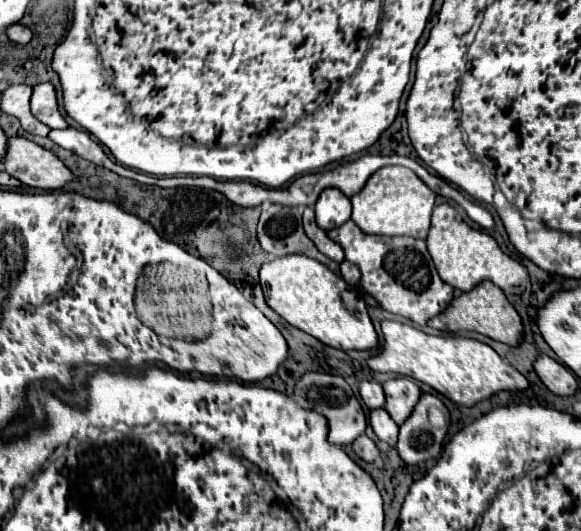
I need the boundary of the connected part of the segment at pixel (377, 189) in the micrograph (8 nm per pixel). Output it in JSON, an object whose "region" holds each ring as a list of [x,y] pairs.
{"region":[[[383,167],[375,171],[365,187],[351,197],[353,215],[351,219],[363,233],[377,235],[409,235],[425,239],[429,231],[429,219],[435,205],[435,193],[405,167]]]}

